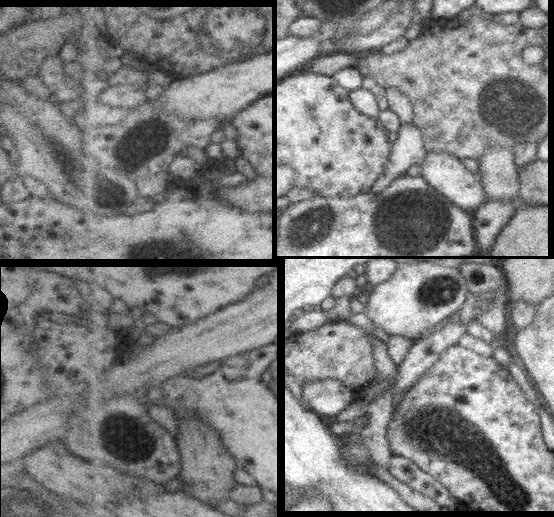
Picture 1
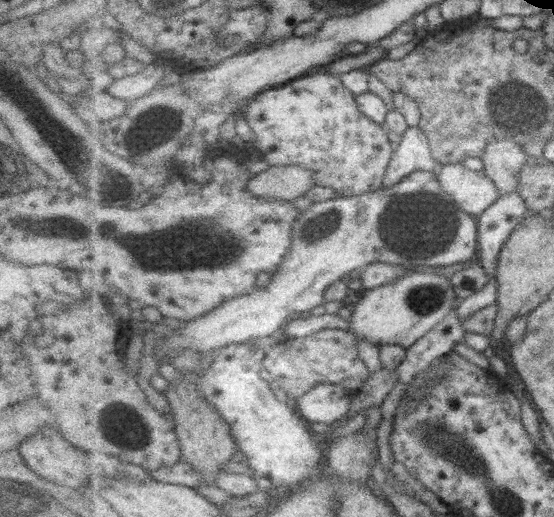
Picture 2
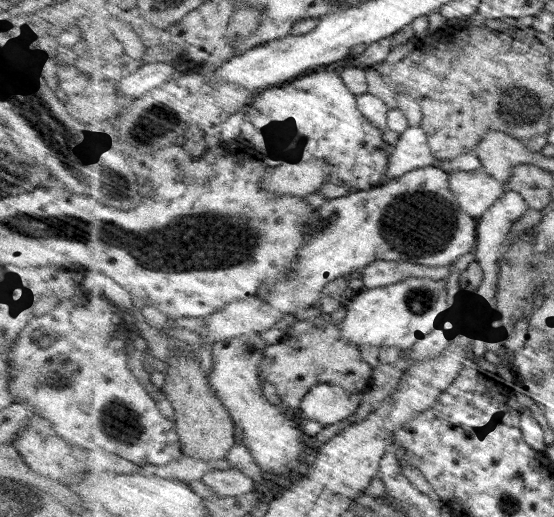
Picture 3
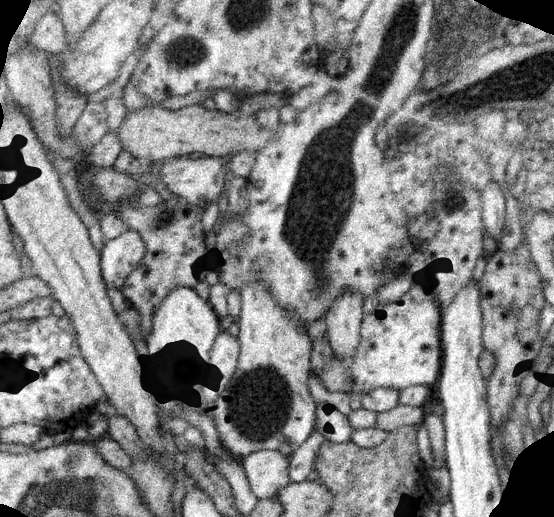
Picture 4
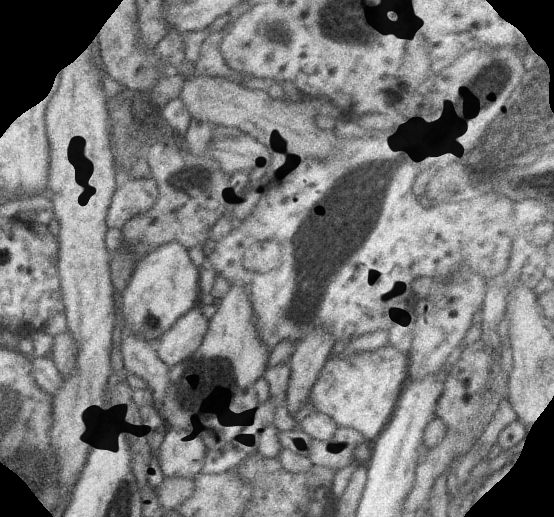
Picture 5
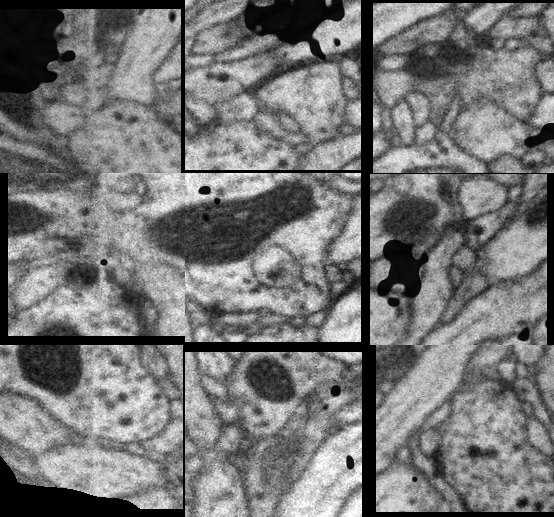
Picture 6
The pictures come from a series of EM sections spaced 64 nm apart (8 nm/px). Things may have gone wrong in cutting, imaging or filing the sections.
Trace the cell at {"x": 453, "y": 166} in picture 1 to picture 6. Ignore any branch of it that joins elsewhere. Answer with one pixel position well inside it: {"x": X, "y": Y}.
{"x": 480, "y": 196}

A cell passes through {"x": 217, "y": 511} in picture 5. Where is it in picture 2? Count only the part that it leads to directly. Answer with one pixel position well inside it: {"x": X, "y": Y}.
{"x": 504, "y": 160}

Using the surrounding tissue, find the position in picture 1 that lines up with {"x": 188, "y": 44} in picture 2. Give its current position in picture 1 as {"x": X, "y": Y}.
{"x": 182, "y": 51}

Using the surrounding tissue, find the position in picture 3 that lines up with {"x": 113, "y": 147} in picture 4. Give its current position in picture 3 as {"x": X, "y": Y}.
{"x": 232, "y": 452}

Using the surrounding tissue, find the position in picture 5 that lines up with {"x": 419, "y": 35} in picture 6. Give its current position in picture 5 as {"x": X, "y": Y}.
{"x": 344, "y": 515}

